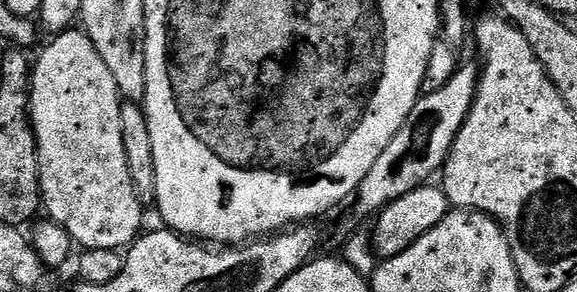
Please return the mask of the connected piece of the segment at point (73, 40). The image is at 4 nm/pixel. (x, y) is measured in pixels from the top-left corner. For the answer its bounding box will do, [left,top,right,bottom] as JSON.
[30,32,145,250]

